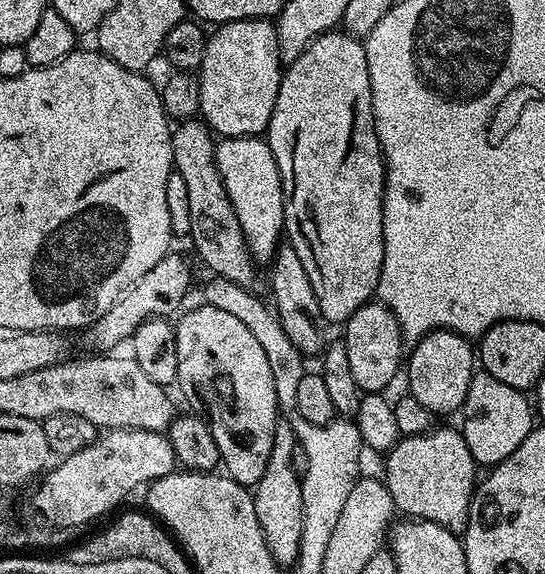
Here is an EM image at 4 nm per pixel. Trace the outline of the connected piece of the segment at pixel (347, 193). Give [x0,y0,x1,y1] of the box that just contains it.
[265,30,387,325]

